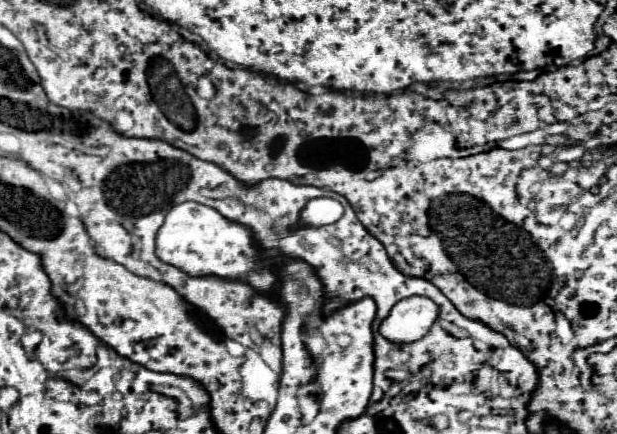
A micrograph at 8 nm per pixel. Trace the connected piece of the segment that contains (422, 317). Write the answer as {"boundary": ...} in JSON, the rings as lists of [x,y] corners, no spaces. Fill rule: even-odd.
{"boundary":[[[412,296],[400,300],[392,308],[390,316],[380,326],[380,334],[398,344],[414,342],[426,336],[436,318],[438,318],[438,306],[432,300]]]}

